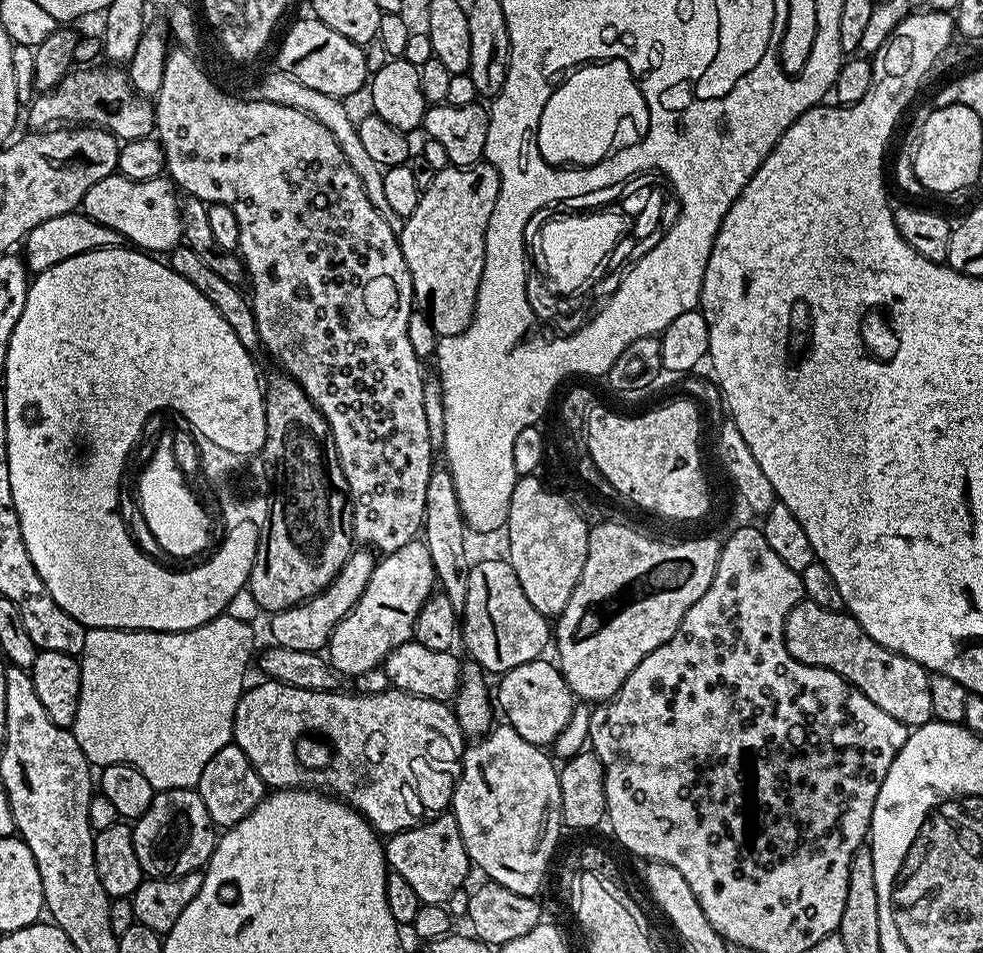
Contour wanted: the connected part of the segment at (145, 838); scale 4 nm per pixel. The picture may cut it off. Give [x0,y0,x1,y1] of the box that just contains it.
[131,788,218,878]

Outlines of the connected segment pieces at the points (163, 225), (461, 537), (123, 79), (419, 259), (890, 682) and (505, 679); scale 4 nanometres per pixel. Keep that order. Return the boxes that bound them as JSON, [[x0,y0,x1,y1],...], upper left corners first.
[[82,174,184,254],[422,466,472,616],[27,66,156,142],[398,162,500,337],[784,598,932,729],[494,658,574,746]]

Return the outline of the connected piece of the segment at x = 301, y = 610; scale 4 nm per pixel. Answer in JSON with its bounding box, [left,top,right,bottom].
[271,546,378,652]

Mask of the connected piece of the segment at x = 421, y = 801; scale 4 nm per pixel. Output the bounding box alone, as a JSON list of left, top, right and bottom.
[232,678,466,834]

